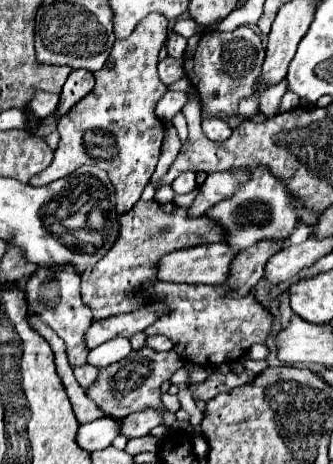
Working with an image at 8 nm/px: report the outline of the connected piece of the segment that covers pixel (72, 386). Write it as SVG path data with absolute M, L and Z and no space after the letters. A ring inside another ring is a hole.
M27 315L29 317L29 323L31 327L43 337L47 339L47 343L51 345L53 353L55 353L55 365L57 365L57 373L65 385L65 391L67 391L67 397L73 405L73 411L75 411L75 417L79 423L89 423L89 421L95 421L99 417L103 417L103 411L85 395L85 391L81 389L81 385L77 383L75 375L73 375L73 367L69 365L67 361L67 355L65 355L65 345L63 341L57 337L57 333L47 327L37 315Z

